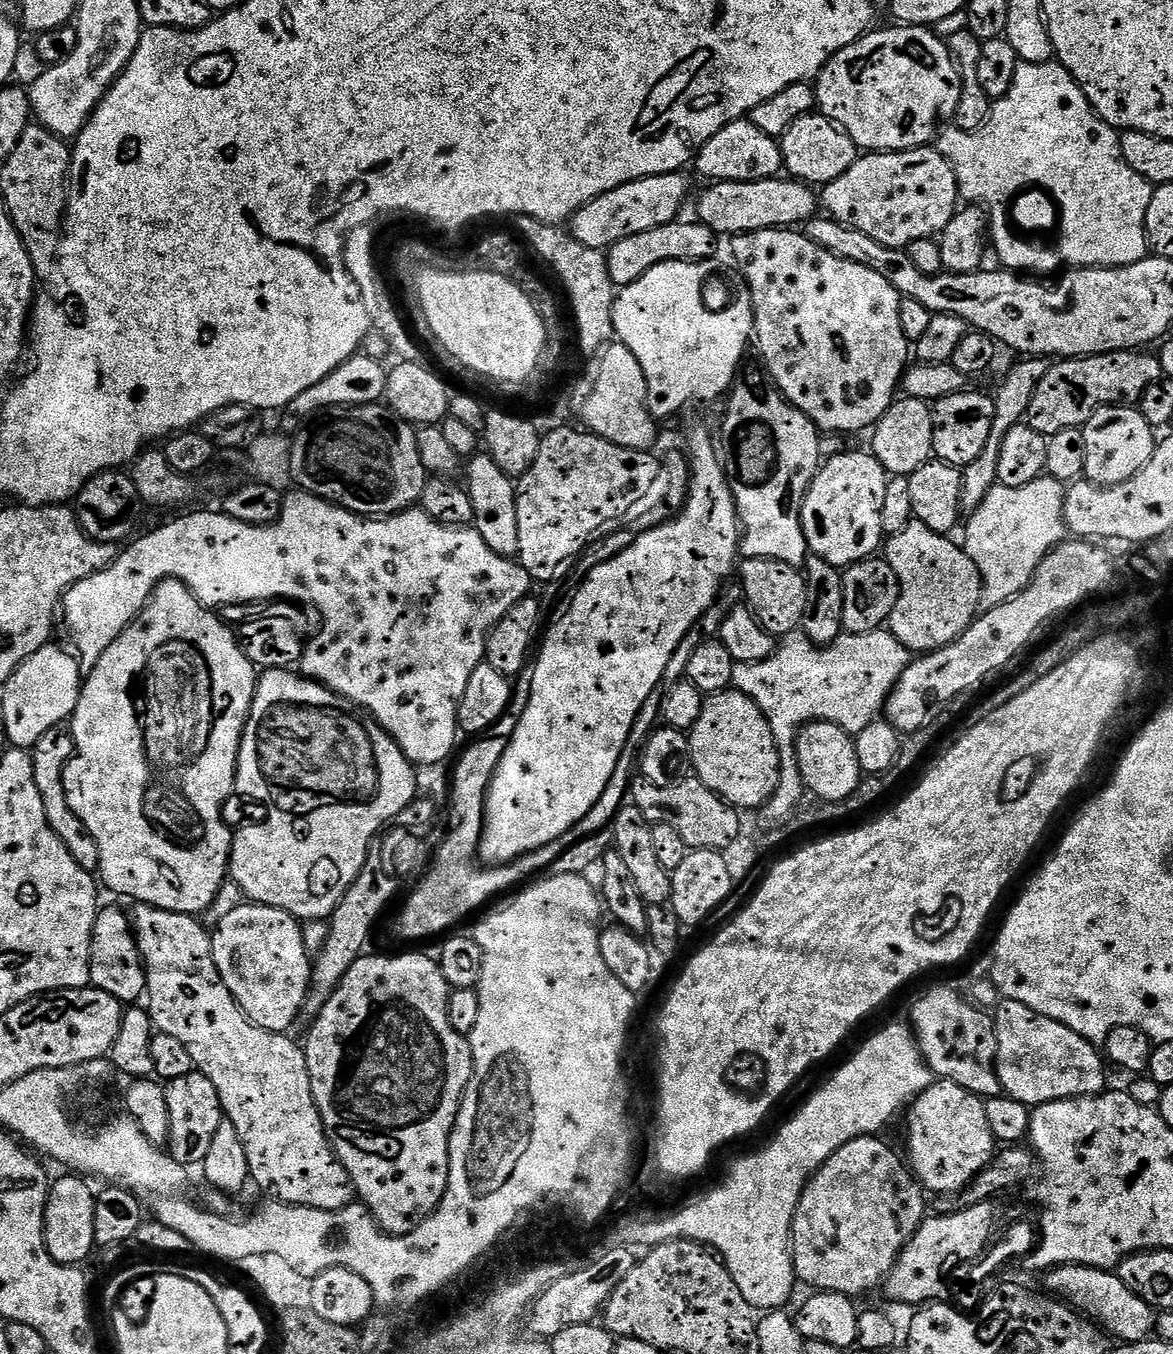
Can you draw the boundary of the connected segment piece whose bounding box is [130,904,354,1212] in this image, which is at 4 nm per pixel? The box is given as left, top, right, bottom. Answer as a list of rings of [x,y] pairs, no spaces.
[[[136,904],[133,909],[130,912],[132,932],[144,960],[144,973],[148,975],[146,1007],[155,1031],[178,1038],[178,1042],[186,1046],[190,1058],[194,1058],[195,1071],[214,1082],[225,1117],[234,1122],[238,1138],[242,1138],[246,1162],[250,1162],[251,1183],[269,1192],[272,1195],[269,1197],[281,1204],[297,1204],[327,1212],[348,1207],[354,1200],[352,1180],[328,1141],[314,1102],[303,1047],[295,1044],[291,1035],[267,1032],[249,1022],[222,982],[214,966],[209,929],[196,916],[167,912],[149,904]]]

